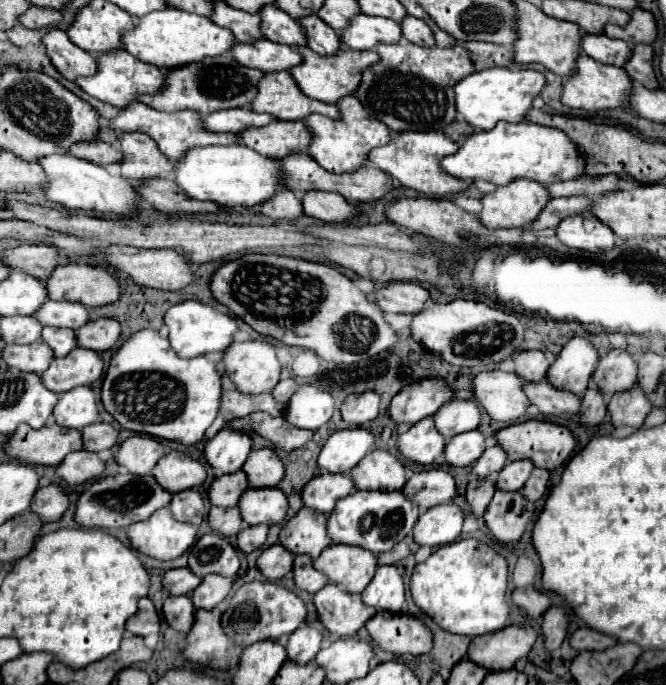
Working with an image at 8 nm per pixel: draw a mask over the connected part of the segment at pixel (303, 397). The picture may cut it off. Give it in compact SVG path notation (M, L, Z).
M301 385L299 391L293 395L293 399L287 405L285 417L289 417L289 423L301 429L317 429L325 425L335 411L335 399L327 389L321 389L317 385Z

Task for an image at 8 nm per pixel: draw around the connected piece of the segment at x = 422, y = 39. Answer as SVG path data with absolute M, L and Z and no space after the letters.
M407 15L403 21L401 21L401 31L403 31L403 39L411 41L411 43L419 43L419 45L435 45L435 39L433 39L433 33L429 29L429 25L417 17L411 17Z

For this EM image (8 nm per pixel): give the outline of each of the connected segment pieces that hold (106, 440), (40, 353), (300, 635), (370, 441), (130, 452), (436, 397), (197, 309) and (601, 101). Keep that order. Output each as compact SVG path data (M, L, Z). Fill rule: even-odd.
M93 423L83 429L83 439L85 439L85 449L87 451L105 451L117 445L119 431L109 425L109 423Z
M33 343L33 345L7 345L3 349L3 359L9 367L19 371L33 371L41 375L51 361L55 359L53 349L47 343Z
M303 625L289 635L287 645L285 645L287 657L297 663L309 663L319 653L321 641L323 641L323 635L319 629L311 625Z
M363 427L335 431L319 455L319 467L329 473L349 473L375 447L375 435Z
M129 437L119 445L115 461L129 473L147 475L165 455L165 447L153 437Z
M443 377L421 379L417 383L405 385L391 401L391 419L395 419L399 425L413 425L439 411L445 403L455 401L455 391L457 389L451 387Z
M183 301L173 305L165 313L165 325L169 327L169 341L173 349L185 359L207 355L213 351L225 351L233 343L233 333L237 331L237 321L231 315L221 313L201 301Z
M579 55L575 63L575 73L565 77L563 89L561 89L561 101L567 107L585 109L585 111L601 111L601 109L613 109L613 107L627 107L625 99L629 95L631 81L619 67L613 65L601 65L595 63L589 55Z

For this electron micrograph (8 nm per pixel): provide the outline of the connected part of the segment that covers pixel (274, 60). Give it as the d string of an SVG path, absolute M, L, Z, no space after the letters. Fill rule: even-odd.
M259 39L257 43L237 43L231 47L231 55L237 63L253 67L259 71L287 71L301 63L301 55L293 47L273 43L269 39Z

